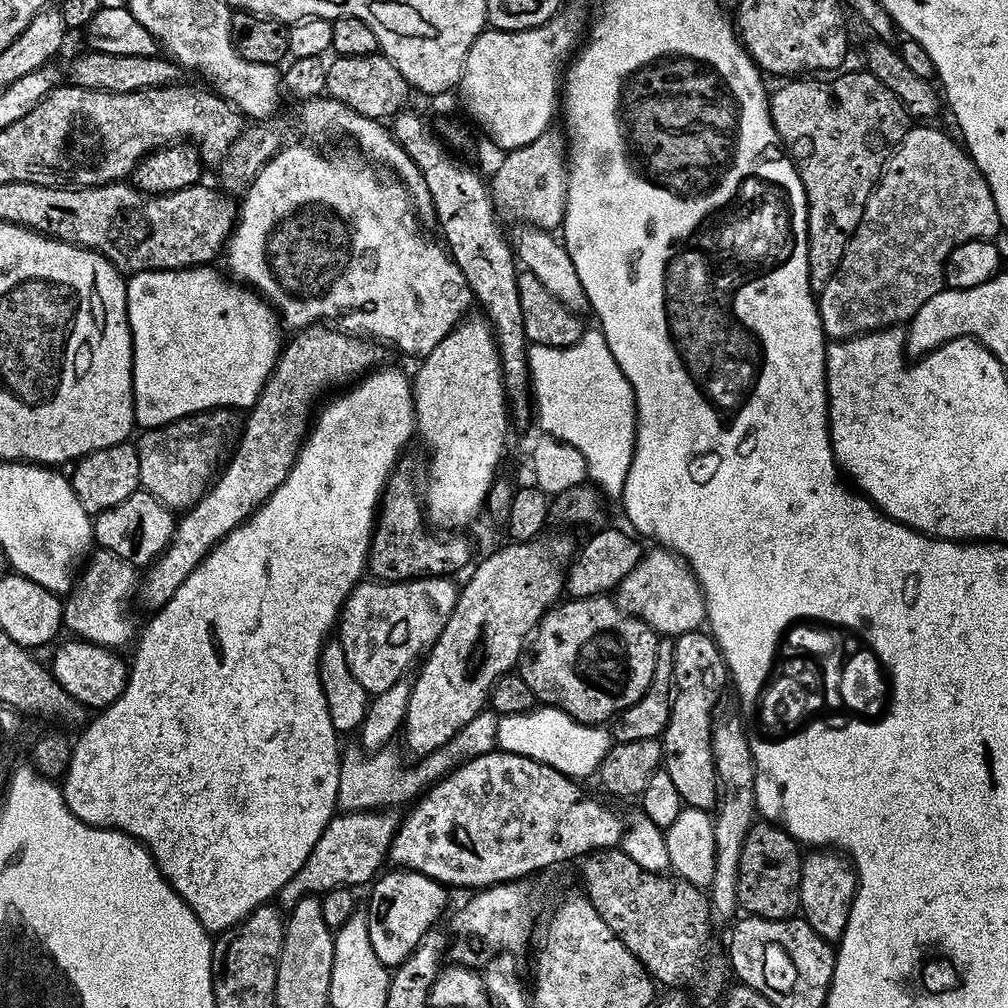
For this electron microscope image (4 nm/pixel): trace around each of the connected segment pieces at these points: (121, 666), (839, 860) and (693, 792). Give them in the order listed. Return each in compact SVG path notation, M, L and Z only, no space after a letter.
M68 638L65 644L59 644L55 645L57 648L52 656L50 671L66 694L82 702L89 710L106 709L123 694L128 685L130 668L119 651L79 638Z
M812 850L800 865L800 912L814 934L829 942L839 942L850 918L852 899L856 897L856 870L851 859L836 850Z
M697 630L695 632L687 632L681 636L675 637L672 644L672 682L674 691L670 696L670 707L668 710L668 721L664 727L664 735L662 737L663 743L663 763L662 771L670 774L670 779L674 781L674 786L678 789L681 801L690 808L703 808L705 810L712 810L716 807L716 793L718 791L716 786L716 767L714 766L714 754L712 753L712 726L714 723L714 715L712 711L716 708L716 699L720 696L720 683L729 677L728 665L724 663L724 655L721 654L720 648L715 642L715 639L707 631Z

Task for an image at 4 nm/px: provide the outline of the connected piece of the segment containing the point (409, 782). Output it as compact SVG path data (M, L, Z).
M491 710L480 712L470 722L466 722L463 730L449 744L429 756L417 759L413 768L404 768L399 754L391 752L393 749L388 746L381 748L379 752L367 754L360 750L345 751L340 762L337 805L346 812L375 812L391 809L396 806L392 804L400 804L403 800L411 801L417 793L445 775L461 758L481 756L493 751L497 747L498 726L497 713Z

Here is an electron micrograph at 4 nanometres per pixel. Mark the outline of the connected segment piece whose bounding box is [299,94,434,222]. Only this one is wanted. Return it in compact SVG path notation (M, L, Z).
M324 94L315 99L305 99L299 106L301 106L300 124L304 127L306 135L313 136L316 140L324 140L327 136L349 136L357 144L355 147L369 161L375 162L377 165L385 164L386 167L396 171L394 173L395 179L404 185L408 195L412 197L414 211L421 221L426 222L426 220L433 219L432 199L430 198L430 190L426 190L424 175L418 170L418 166L412 161L410 154L406 154L404 147L398 143L395 136L381 121L366 118L362 114L350 110L350 106Z

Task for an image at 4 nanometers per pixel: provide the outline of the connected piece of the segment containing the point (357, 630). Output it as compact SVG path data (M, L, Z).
M422 576L393 584L382 584L378 580L368 578L353 588L346 598L344 607L340 609L338 639L342 650L346 650L346 662L350 666L350 674L354 674L358 682L362 682L367 692L375 694L390 690L390 686L394 686L409 675L408 671L409 673L413 671L417 661L432 647L432 643L442 634L456 605L458 588L457 585L452 585L452 582L446 576Z

